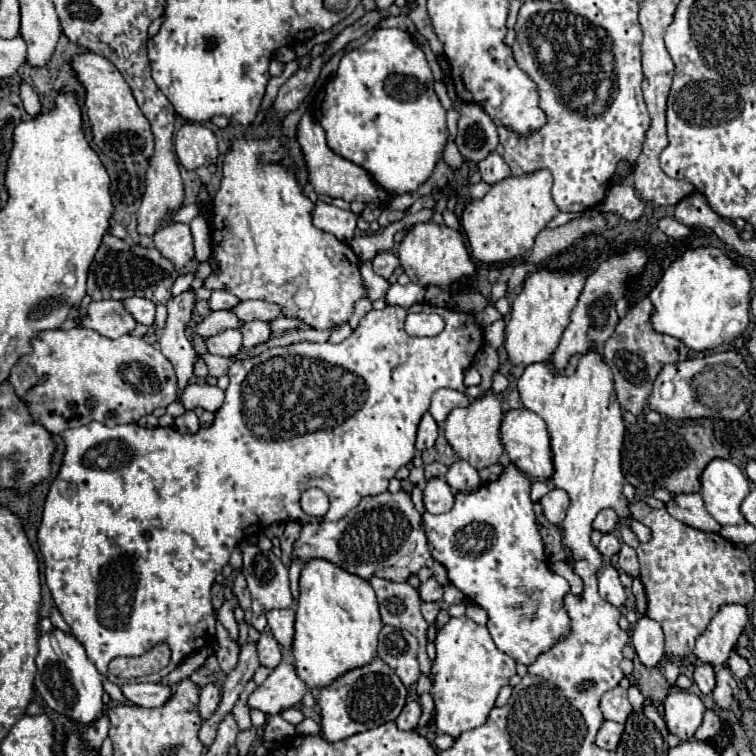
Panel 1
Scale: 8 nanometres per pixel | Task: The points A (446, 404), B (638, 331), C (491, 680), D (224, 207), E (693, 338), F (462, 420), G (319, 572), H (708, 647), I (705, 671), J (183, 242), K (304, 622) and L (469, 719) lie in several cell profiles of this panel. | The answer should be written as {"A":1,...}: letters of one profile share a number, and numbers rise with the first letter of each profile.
{"A":1,"B":2,"C":3,"D":4,"E":5,"F":6,"G":7,"H":8,"I":9,"J":10,"K":7,"L":3}

